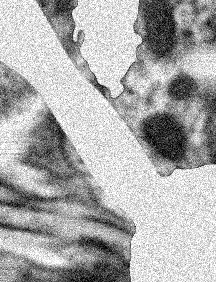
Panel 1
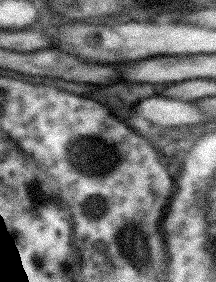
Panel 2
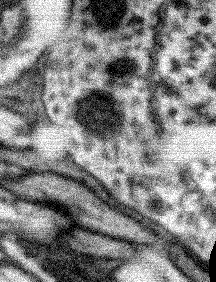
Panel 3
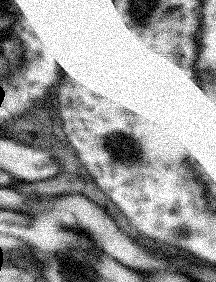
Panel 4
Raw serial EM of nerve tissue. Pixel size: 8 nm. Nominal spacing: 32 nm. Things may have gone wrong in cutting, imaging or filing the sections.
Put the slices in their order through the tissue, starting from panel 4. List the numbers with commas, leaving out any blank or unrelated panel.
4, 3, 1, 2

